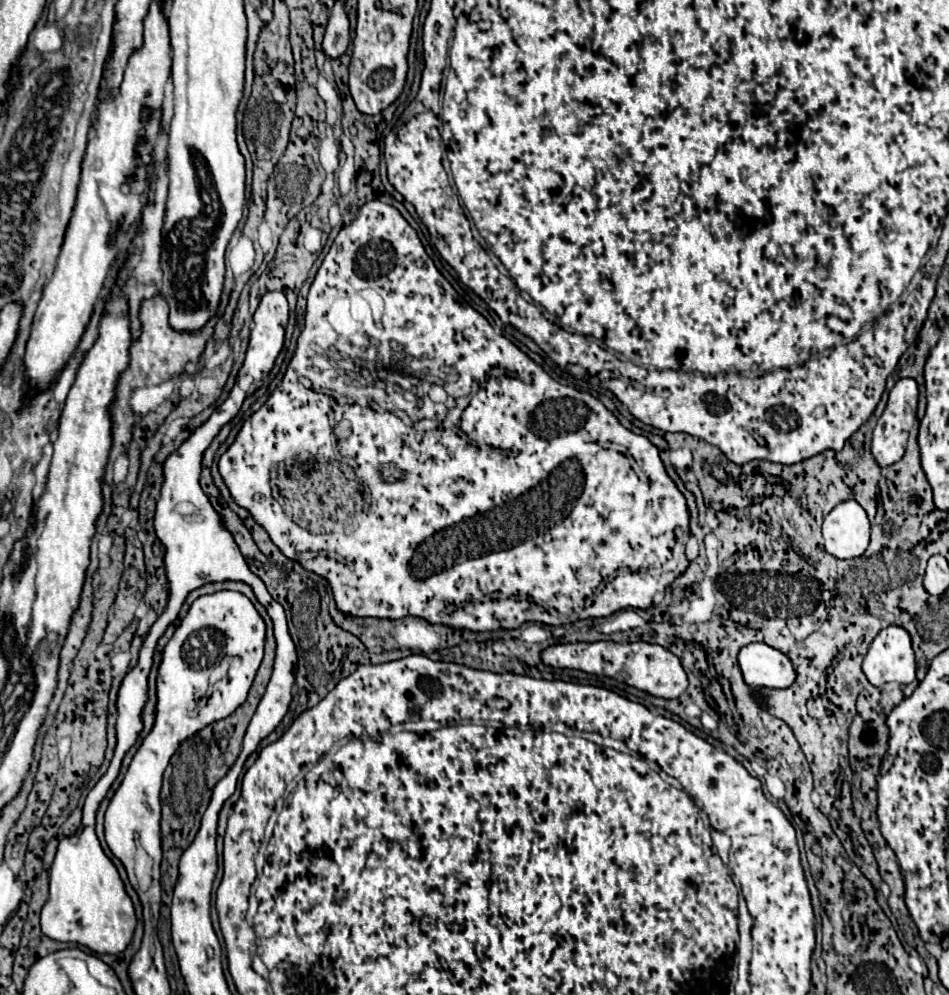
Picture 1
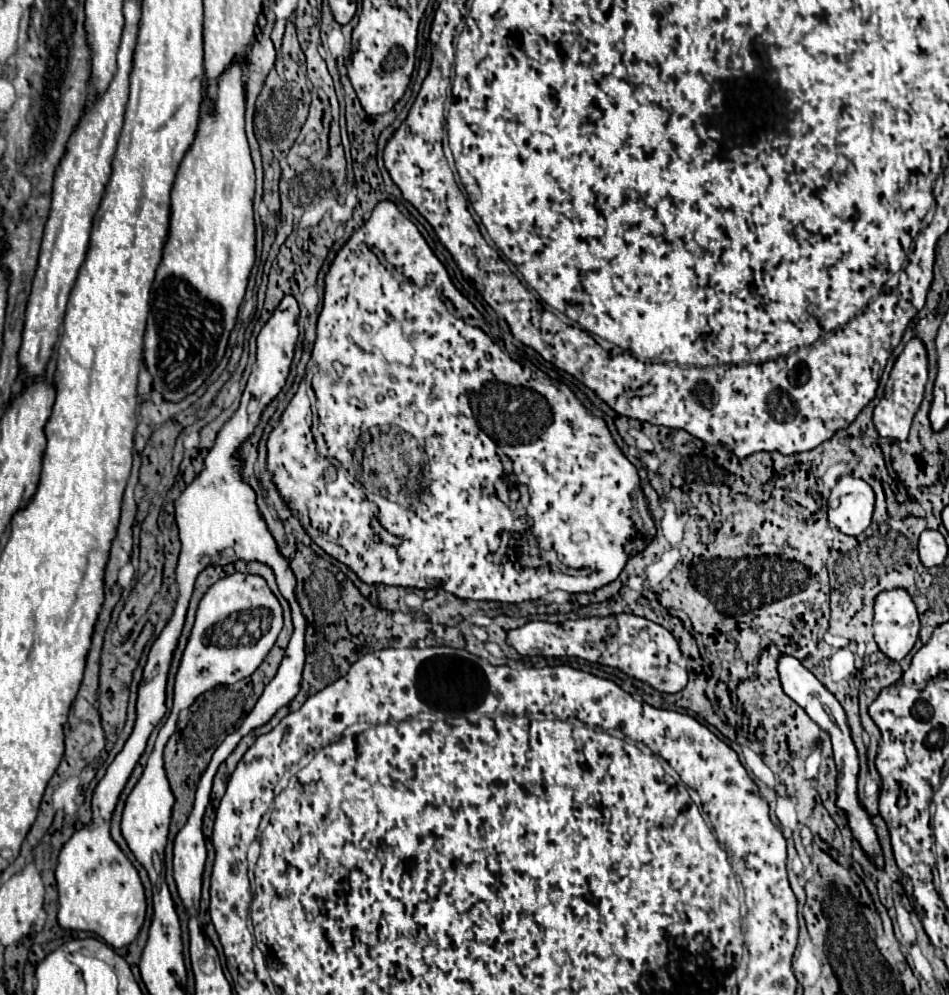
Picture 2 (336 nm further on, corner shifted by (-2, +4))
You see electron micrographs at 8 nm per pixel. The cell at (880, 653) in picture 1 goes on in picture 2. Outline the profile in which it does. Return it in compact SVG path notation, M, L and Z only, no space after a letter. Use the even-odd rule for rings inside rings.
M898 587L898 589L882 591L876 595L874 599L874 639L884 655L888 655L894 661L904 659L918 639L918 629L920 629L918 611L906 589Z

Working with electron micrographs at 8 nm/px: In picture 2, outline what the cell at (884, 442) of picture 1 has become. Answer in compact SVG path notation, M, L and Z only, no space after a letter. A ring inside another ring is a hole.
M912 337L906 343L904 351L898 355L898 359L890 371L890 379L886 383L884 397L874 407L874 425L882 437L890 437L890 439L898 439L898 441L904 441L908 437L910 423L912 423L912 419L914 419L914 415L920 409L920 403L924 399L926 381L928 381L926 347L918 337Z

